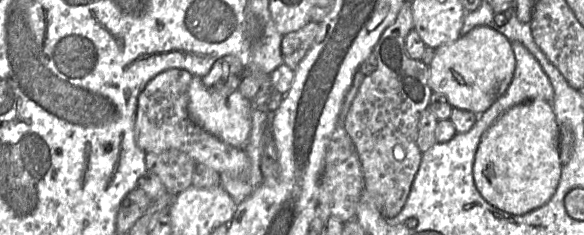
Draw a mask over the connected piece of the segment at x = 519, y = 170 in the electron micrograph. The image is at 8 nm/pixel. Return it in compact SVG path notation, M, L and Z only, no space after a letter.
M534 99L502 114L482 135L473 179L481 196L512 215L524 215L545 205L553 196L563 165L559 157L559 123L552 104Z

